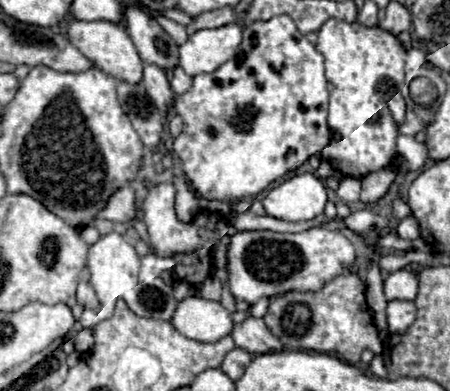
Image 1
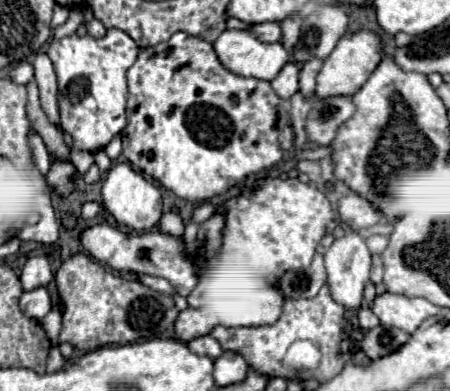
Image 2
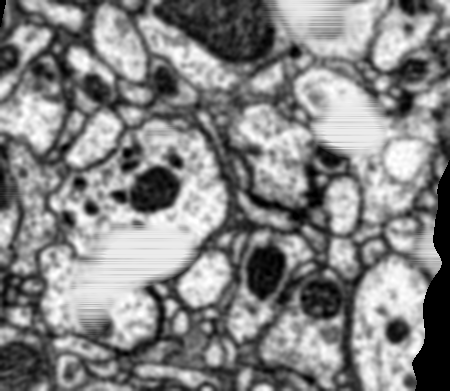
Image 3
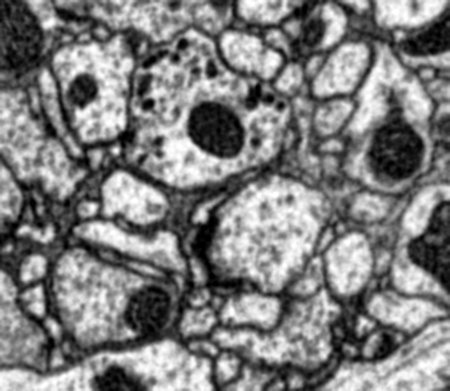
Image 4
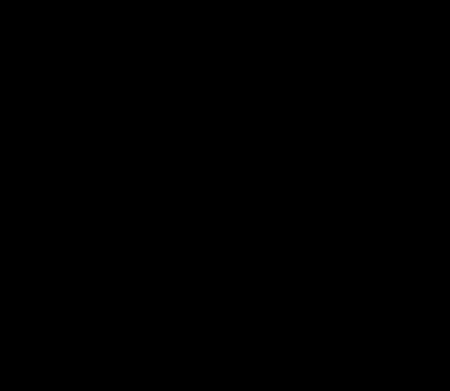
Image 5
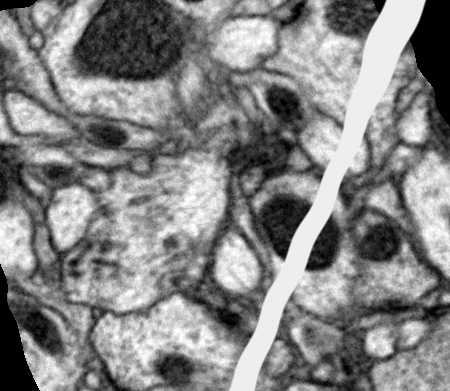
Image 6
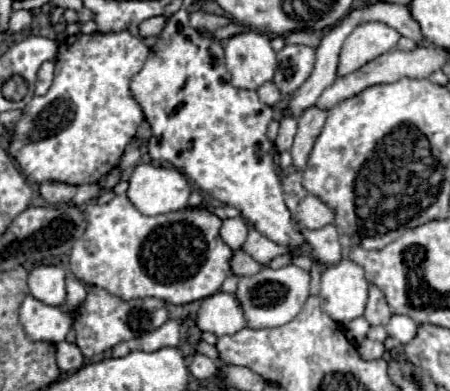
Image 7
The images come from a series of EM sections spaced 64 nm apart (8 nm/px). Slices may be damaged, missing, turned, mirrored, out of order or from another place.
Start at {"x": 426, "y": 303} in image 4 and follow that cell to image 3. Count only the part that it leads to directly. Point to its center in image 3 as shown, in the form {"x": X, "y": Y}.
{"x": 404, "y": 29}

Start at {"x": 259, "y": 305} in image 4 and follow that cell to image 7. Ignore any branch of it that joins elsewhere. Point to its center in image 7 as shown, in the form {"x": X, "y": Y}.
{"x": 220, "y": 314}

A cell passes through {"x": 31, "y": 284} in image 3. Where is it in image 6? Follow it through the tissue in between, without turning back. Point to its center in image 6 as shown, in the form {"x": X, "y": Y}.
{"x": 94, "y": 379}

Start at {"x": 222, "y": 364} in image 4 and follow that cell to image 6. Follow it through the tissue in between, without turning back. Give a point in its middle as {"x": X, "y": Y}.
{"x": 414, "y": 126}

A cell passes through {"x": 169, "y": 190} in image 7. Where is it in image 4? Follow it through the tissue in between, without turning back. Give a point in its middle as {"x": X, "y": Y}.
{"x": 142, "y": 203}

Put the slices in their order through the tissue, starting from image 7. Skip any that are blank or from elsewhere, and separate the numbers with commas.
7, 6, 1, 3, 2, 4

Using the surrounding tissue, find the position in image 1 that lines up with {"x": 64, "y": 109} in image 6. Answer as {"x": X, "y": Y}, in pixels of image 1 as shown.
{"x": 105, "y": 76}

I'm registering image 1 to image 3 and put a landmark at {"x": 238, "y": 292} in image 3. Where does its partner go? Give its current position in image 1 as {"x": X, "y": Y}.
{"x": 305, "y": 237}

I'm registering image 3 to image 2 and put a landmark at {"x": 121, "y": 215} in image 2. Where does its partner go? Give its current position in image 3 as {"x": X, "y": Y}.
{"x": 219, "y": 297}

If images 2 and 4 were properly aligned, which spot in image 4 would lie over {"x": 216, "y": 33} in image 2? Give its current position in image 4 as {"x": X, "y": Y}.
{"x": 220, "y": 30}

